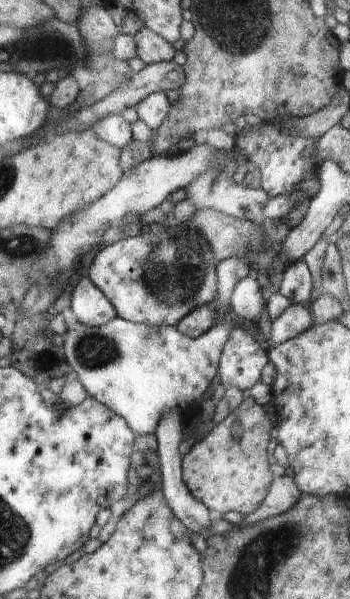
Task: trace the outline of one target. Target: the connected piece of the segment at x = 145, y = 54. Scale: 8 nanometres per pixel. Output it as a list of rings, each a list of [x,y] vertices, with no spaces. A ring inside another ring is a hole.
[[[143,27],[133,37],[137,45],[138,57],[145,65],[152,65],[161,61],[171,61],[173,56],[175,56],[176,50],[173,48],[173,45],[152,30]]]

